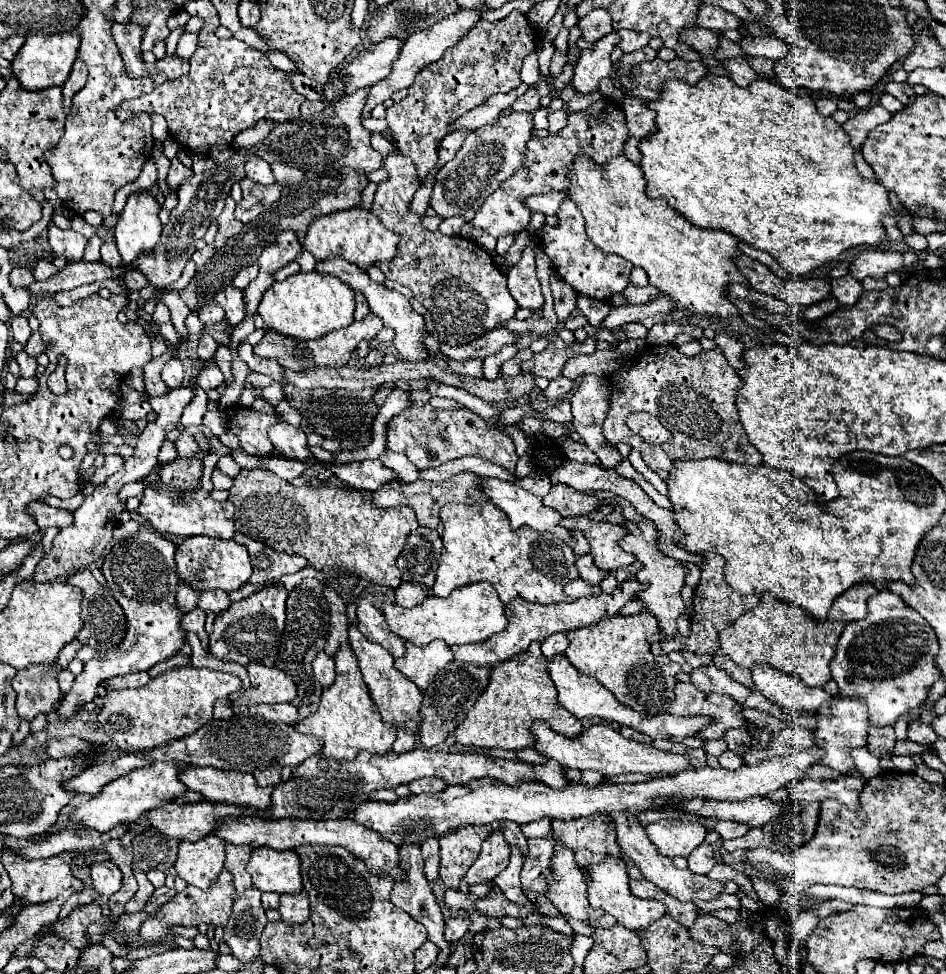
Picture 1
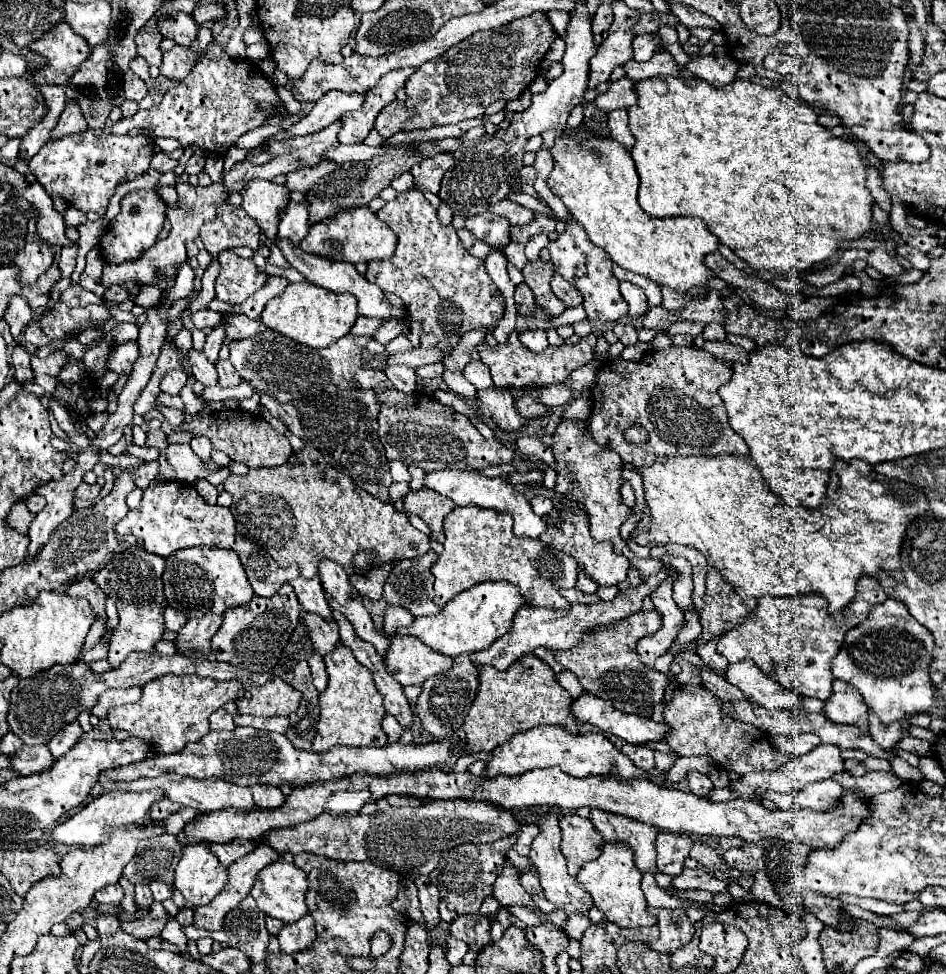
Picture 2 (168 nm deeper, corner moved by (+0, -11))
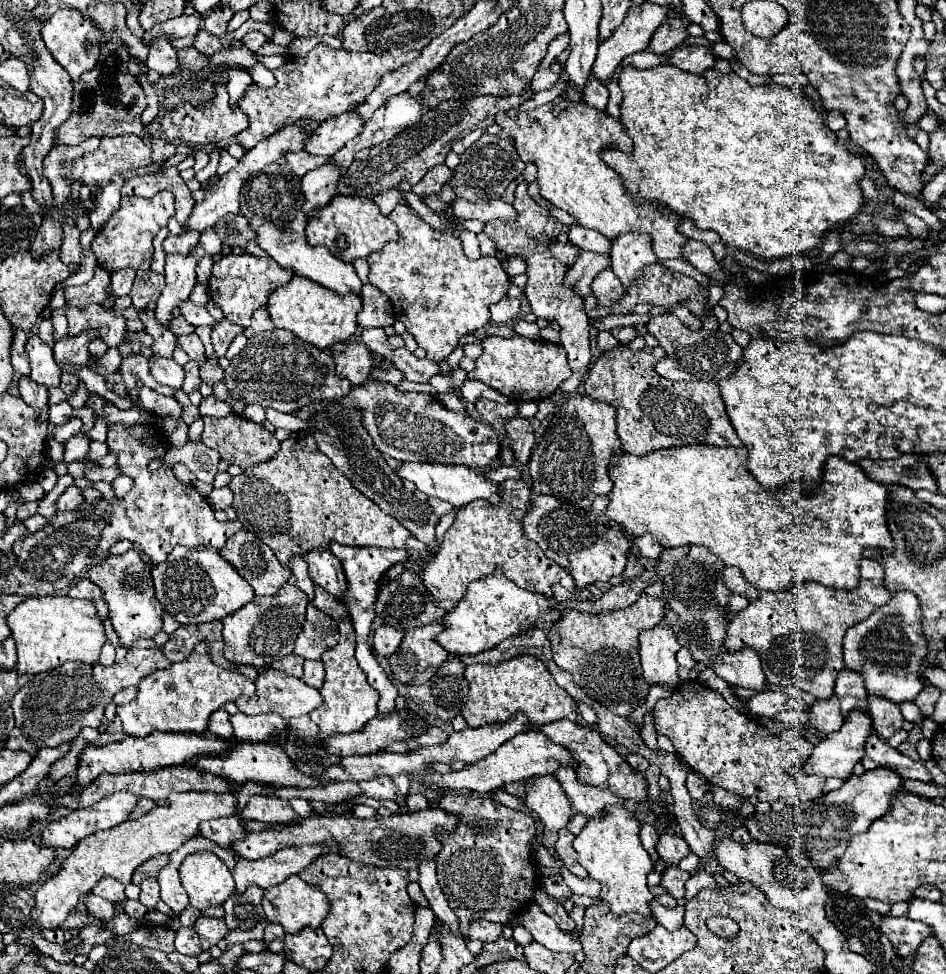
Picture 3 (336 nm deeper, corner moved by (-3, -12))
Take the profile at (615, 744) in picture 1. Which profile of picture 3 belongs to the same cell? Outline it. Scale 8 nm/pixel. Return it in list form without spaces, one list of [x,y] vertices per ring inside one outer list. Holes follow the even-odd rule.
[[[529,730],[513,736],[511,740],[503,742],[497,752],[491,756],[465,766],[463,770],[455,770],[451,774],[439,774],[439,772],[425,772],[423,774],[423,784],[435,786],[435,788],[449,788],[449,790],[471,790],[471,792],[491,792],[497,788],[503,788],[509,782],[519,782],[527,780],[531,776],[541,776],[541,774],[553,774],[559,766],[571,766],[575,768],[577,762],[573,762],[571,752],[563,746],[557,746],[547,740],[545,734],[539,730]]]

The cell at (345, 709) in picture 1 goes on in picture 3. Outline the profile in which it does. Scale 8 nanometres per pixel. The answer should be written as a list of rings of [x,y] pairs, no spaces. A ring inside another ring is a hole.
[[[339,620],[339,642],[335,648],[323,652],[321,656],[325,664],[325,682],[321,686],[323,704],[315,708],[309,716],[319,726],[319,738],[327,738],[331,734],[349,734],[363,728],[377,714],[377,692],[367,684],[365,674],[361,672],[355,658],[355,636],[349,620]]]

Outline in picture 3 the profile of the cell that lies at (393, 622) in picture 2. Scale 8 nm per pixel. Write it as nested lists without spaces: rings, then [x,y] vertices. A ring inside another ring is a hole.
[[[379,626],[373,634],[373,652],[377,656],[385,656],[389,658],[397,648],[399,648],[399,640],[405,636],[405,632],[389,628],[389,626]]]

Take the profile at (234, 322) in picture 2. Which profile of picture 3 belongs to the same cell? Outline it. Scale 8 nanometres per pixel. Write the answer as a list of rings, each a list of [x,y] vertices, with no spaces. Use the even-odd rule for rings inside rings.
[[[261,308],[261,310],[257,310],[257,312],[253,314],[253,320],[251,320],[251,332],[253,332],[253,334],[269,332],[269,330],[273,330],[273,328],[275,328],[275,326],[273,326],[273,322],[271,322],[271,318],[269,318],[267,308]]]

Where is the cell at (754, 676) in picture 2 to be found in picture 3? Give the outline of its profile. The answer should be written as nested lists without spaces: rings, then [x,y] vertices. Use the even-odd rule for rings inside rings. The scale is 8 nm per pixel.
[[[691,546],[687,556],[683,556],[673,570],[663,578],[663,594],[669,610],[677,614],[677,622],[673,622],[675,638],[681,646],[689,648],[697,662],[711,666],[717,676],[727,680],[731,686],[755,688],[761,690],[765,686],[765,674],[761,670],[761,660],[753,648],[743,648],[741,652],[725,652],[723,632],[727,630],[727,604],[729,604],[729,588],[723,580],[725,564],[719,556],[713,556],[707,548]]]

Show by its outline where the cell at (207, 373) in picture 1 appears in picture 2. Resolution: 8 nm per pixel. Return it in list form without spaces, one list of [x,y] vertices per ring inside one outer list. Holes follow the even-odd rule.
[[[190,349],[190,363],[192,363],[192,371],[196,381],[200,381],[204,387],[212,387],[218,383],[218,373],[216,373],[216,365],[210,363],[204,353]]]

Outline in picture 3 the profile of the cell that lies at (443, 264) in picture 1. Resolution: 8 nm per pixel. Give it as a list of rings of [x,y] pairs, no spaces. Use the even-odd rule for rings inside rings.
[[[403,204],[395,206],[389,218],[399,230],[399,238],[393,240],[391,244],[385,244],[381,252],[375,252],[367,258],[371,268],[369,282],[391,298],[397,320],[401,320],[407,332],[413,334],[415,342],[427,352],[427,358],[433,362],[441,362],[455,350],[455,346],[465,334],[473,334],[475,330],[485,328],[489,324],[491,318],[489,306],[505,296],[509,286],[509,276],[503,272],[495,256],[481,256],[479,260],[469,260],[461,250],[461,240],[457,230],[453,234],[437,232],[429,224],[419,220],[413,208],[409,206]]]

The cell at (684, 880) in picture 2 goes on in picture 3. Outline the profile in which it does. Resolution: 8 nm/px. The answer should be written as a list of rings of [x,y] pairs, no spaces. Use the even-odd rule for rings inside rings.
[[[673,866],[673,868],[667,868],[663,872],[663,878],[661,878],[661,886],[675,898],[683,898],[685,894],[685,882],[689,880],[689,872],[683,872],[679,866]]]

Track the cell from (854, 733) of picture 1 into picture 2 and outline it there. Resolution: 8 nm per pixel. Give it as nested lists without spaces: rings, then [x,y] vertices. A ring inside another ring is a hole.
[[[834,681],[832,695],[826,701],[824,715],[830,721],[842,725],[856,725],[862,733],[868,733],[868,707],[854,687],[846,687],[844,681]]]

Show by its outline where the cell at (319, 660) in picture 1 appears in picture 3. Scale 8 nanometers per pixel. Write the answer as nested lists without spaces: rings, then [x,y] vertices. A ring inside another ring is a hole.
[[[305,660],[303,664],[303,682],[309,684],[311,688],[321,688],[325,678],[325,668],[319,660]]]

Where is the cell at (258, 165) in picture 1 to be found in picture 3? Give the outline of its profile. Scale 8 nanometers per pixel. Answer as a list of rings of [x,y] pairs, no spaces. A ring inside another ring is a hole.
[[[269,164],[267,170],[255,172],[243,184],[241,190],[241,214],[249,220],[249,228],[257,234],[255,242],[263,252],[267,252],[279,266],[295,270],[295,274],[305,276],[337,294],[359,294],[361,280],[353,264],[345,264],[335,258],[325,246],[309,246],[305,236],[307,216],[303,214],[303,190],[299,176],[293,174],[289,166]]]

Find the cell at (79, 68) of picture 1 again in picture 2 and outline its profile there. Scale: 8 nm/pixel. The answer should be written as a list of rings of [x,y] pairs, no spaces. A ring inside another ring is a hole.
[[[68,99],[66,109],[62,111],[60,121],[58,121],[56,129],[52,131],[52,137],[50,137],[50,139],[58,139],[58,137],[64,137],[64,135],[70,135],[70,133],[78,133],[78,131],[82,131],[84,127],[88,127],[88,125],[86,125],[86,121],[82,119],[80,107],[78,107],[72,99]]]

